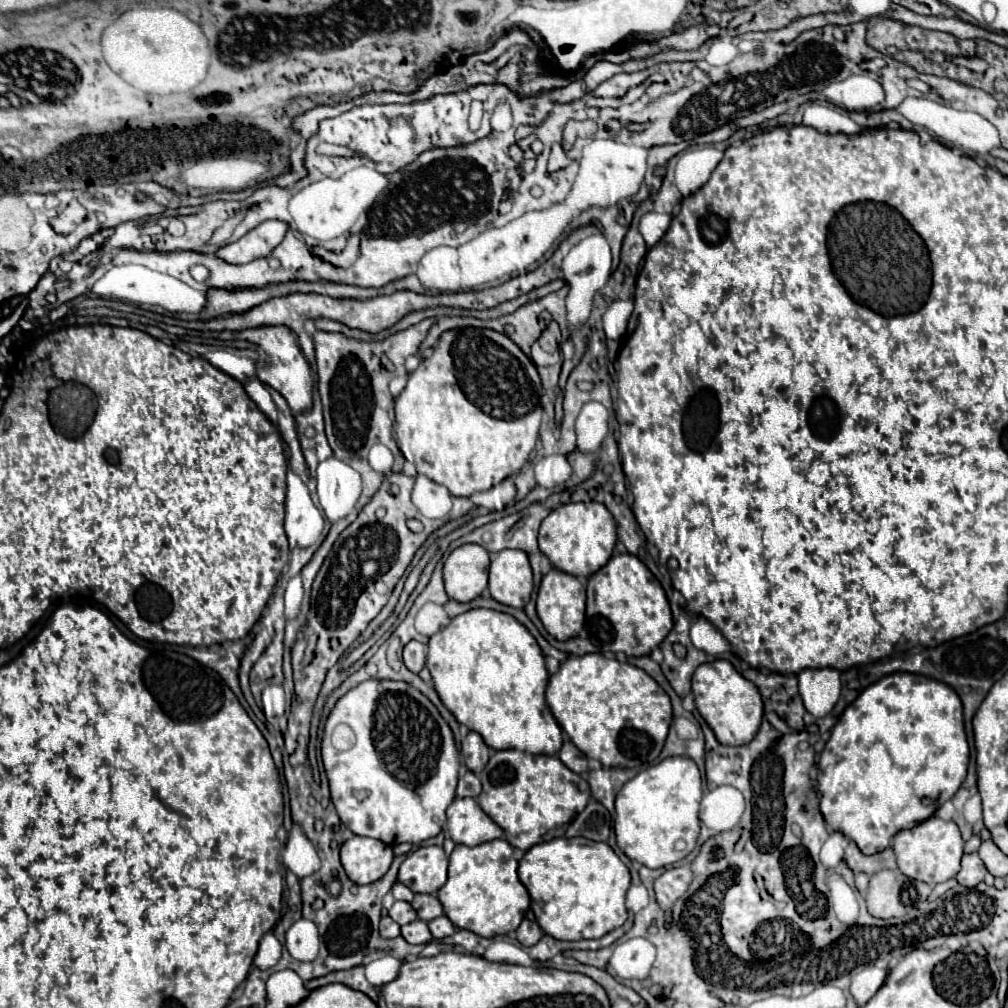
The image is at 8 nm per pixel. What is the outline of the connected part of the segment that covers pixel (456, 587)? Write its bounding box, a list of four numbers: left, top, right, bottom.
[443,543,489,601]

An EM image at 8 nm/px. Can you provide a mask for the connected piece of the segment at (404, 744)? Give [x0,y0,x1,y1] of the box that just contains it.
[321,679,459,845]

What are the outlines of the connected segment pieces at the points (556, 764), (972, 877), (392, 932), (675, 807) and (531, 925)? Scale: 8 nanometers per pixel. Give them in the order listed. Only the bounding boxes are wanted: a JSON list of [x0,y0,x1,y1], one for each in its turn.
[[477,749,591,851],[957,853,987,887],[379,917,399,939],[613,755,703,869],[515,919,543,947]]

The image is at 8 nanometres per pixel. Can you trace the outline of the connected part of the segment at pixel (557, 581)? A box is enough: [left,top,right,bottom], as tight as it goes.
[537,569,585,641]

